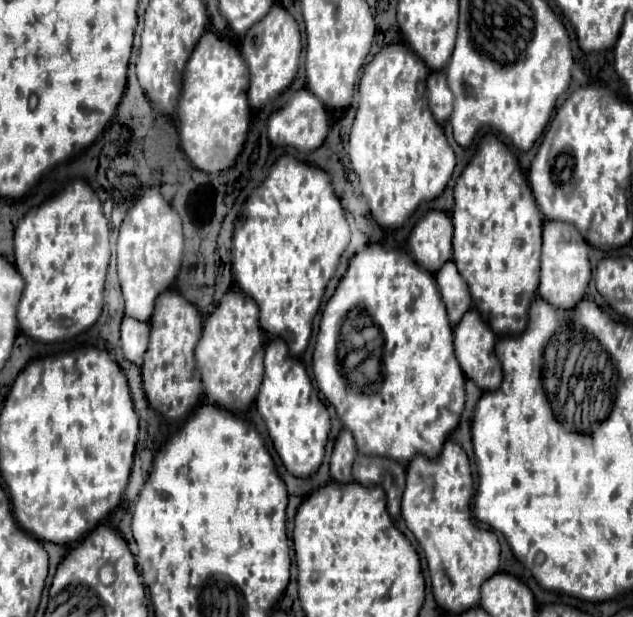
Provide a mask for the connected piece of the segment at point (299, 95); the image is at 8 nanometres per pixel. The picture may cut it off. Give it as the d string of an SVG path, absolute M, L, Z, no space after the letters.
M307 88L295 92L291 96L291 100L287 102L287 106L281 108L279 112L271 114L269 122L267 122L267 134L275 146L293 146L303 152L317 150L323 144L323 140L327 138L327 132L329 132L327 110Z

